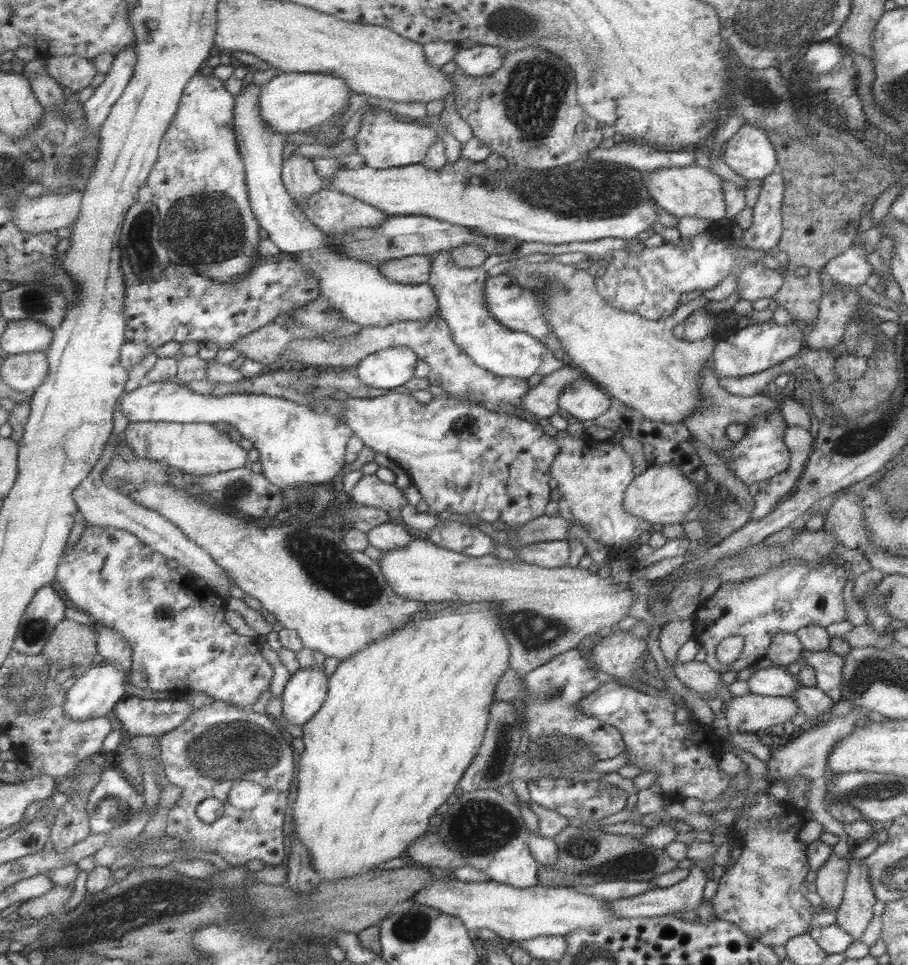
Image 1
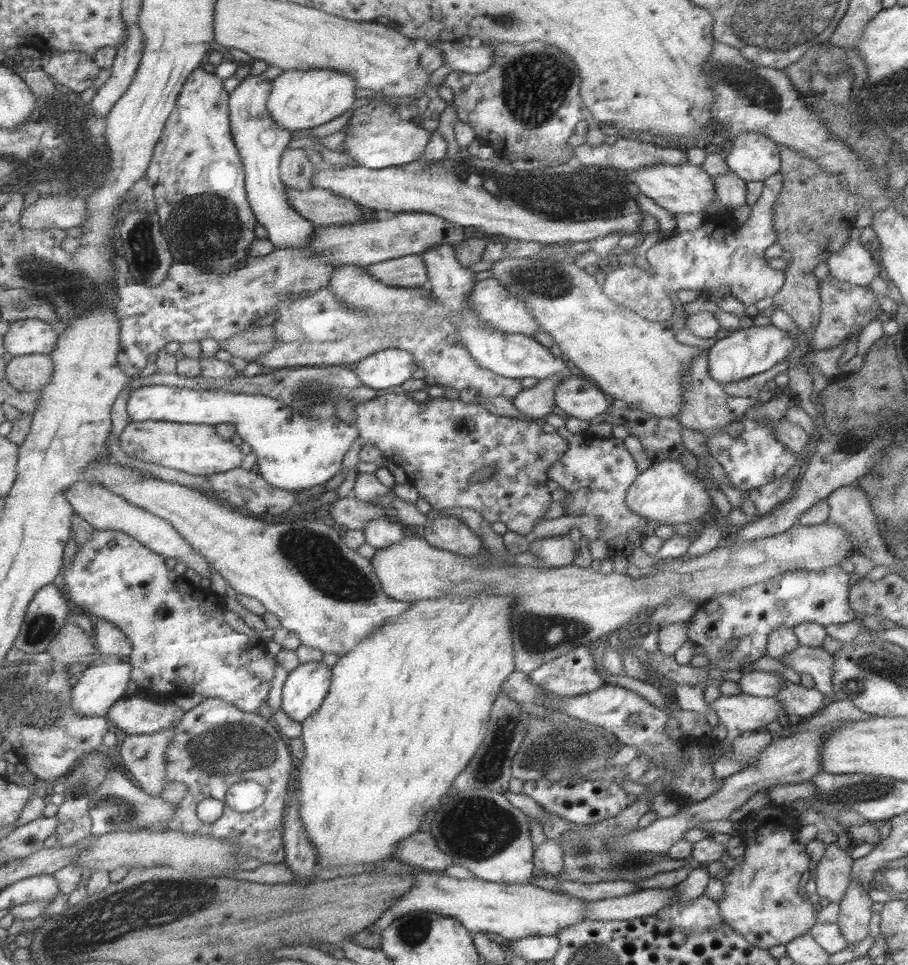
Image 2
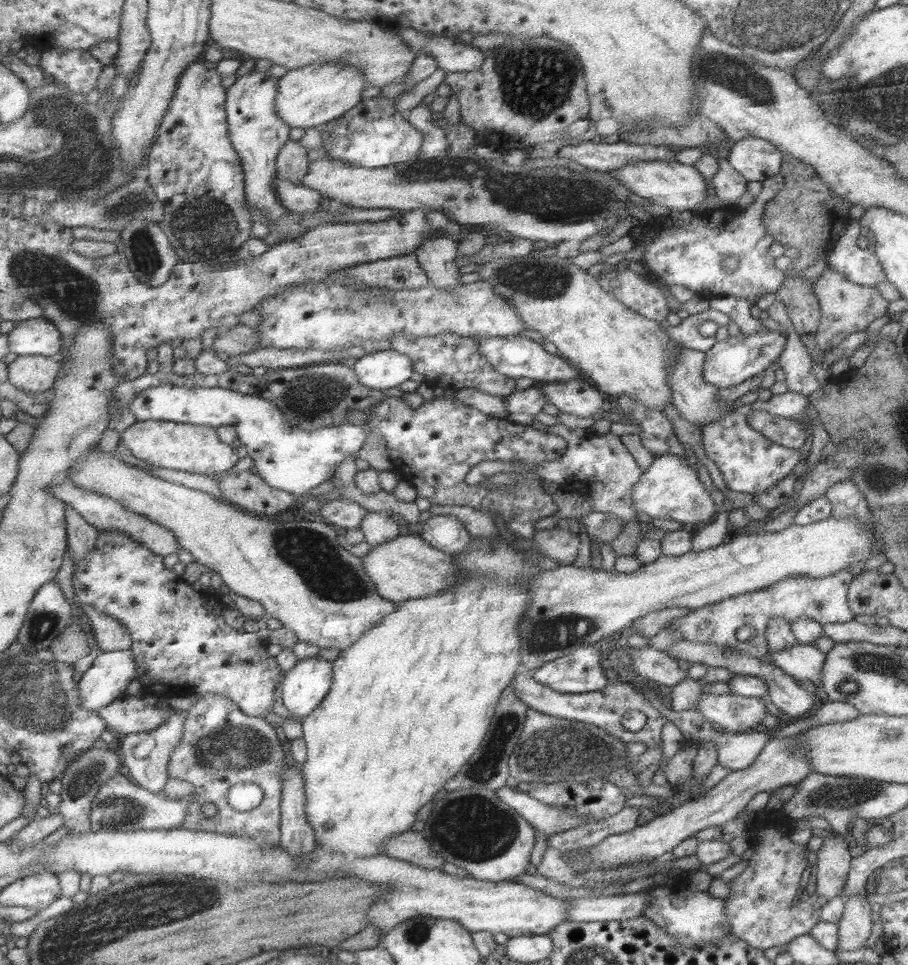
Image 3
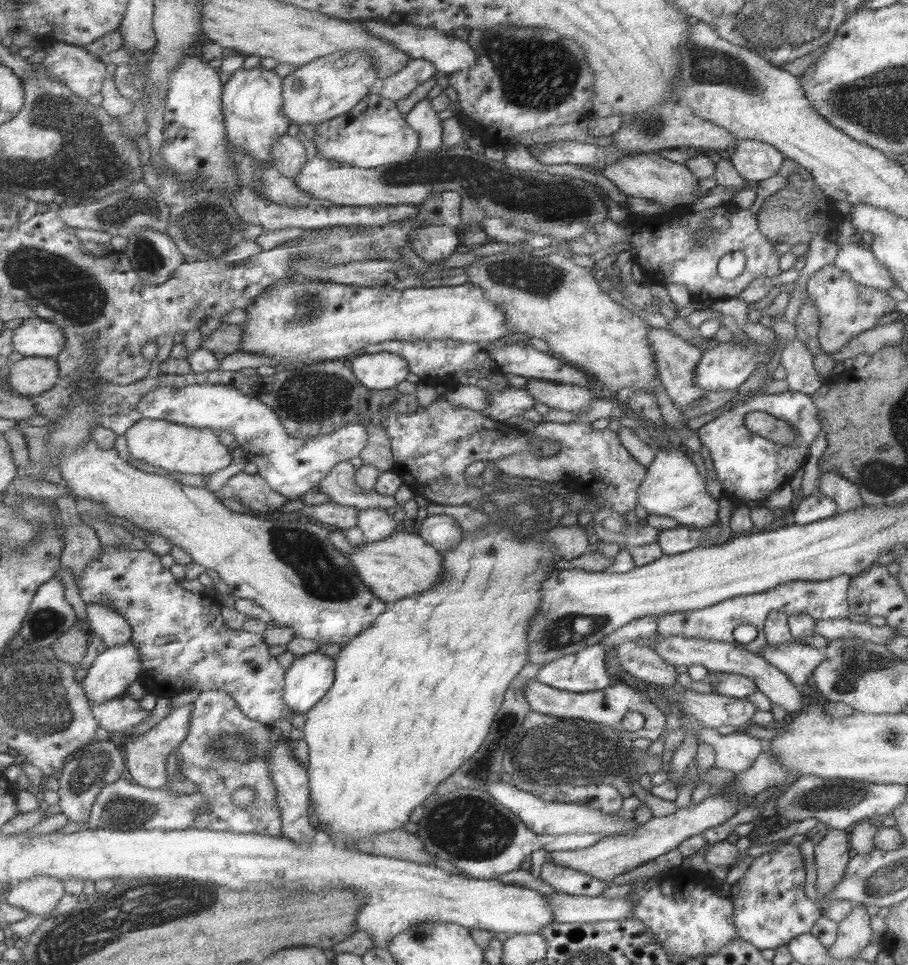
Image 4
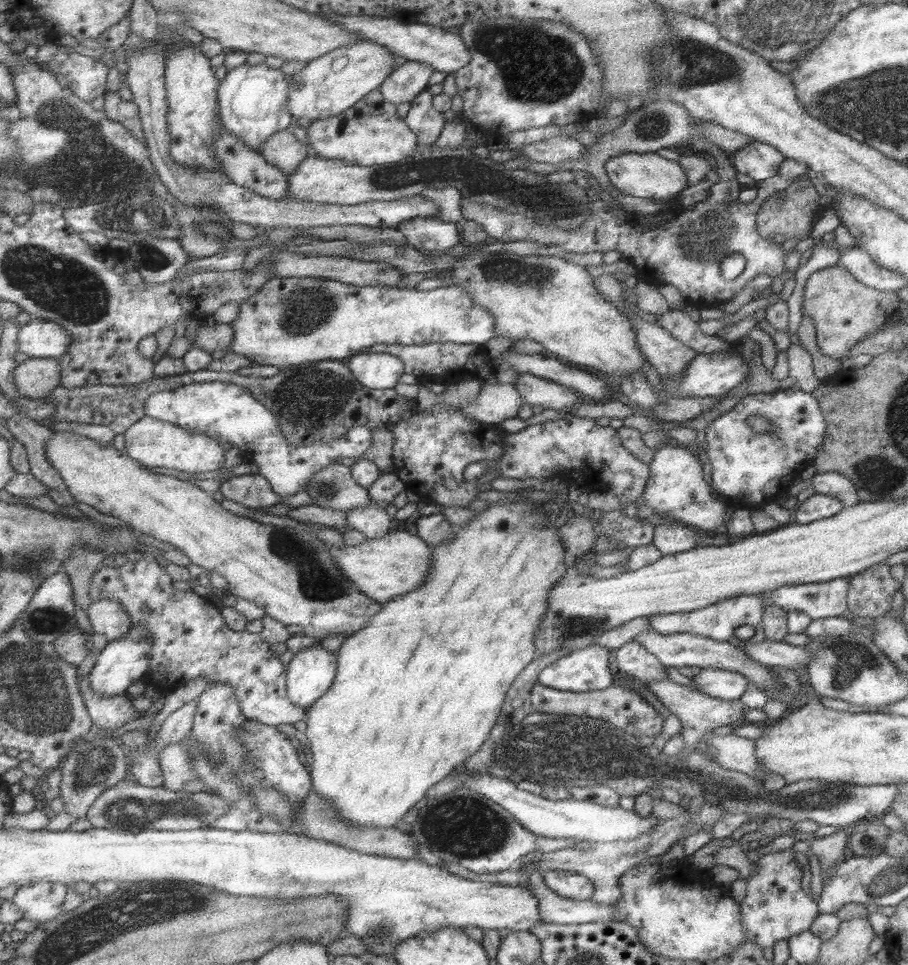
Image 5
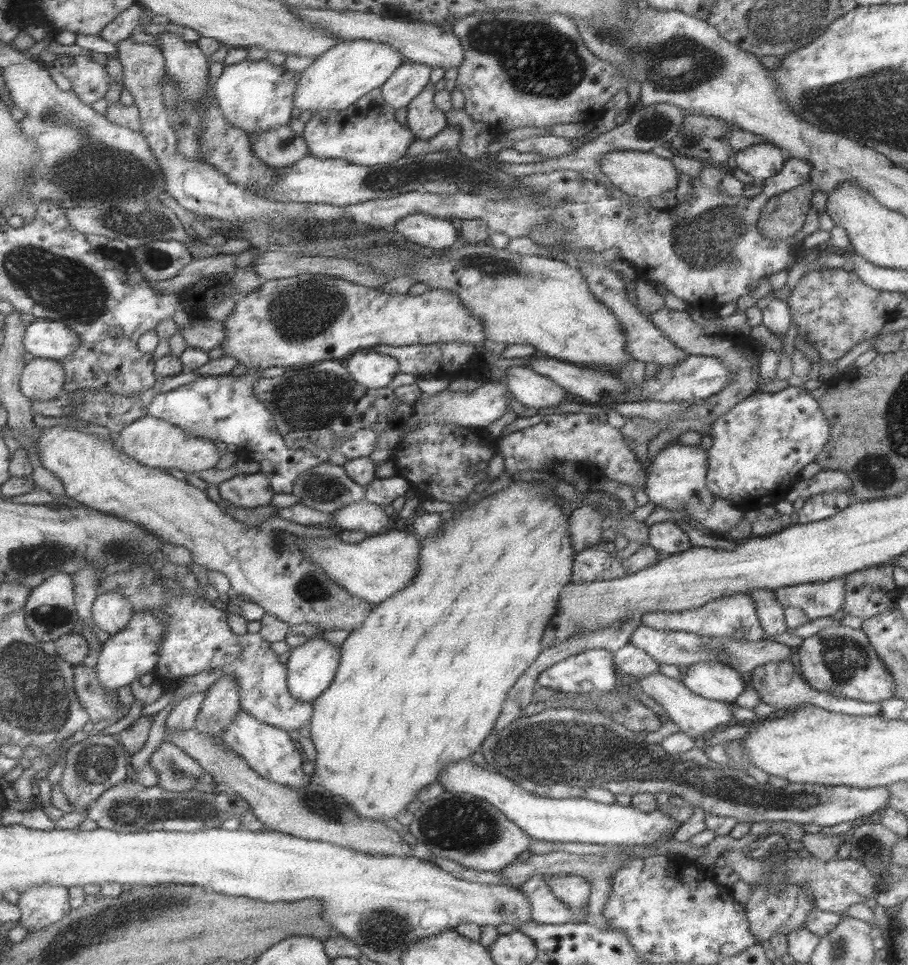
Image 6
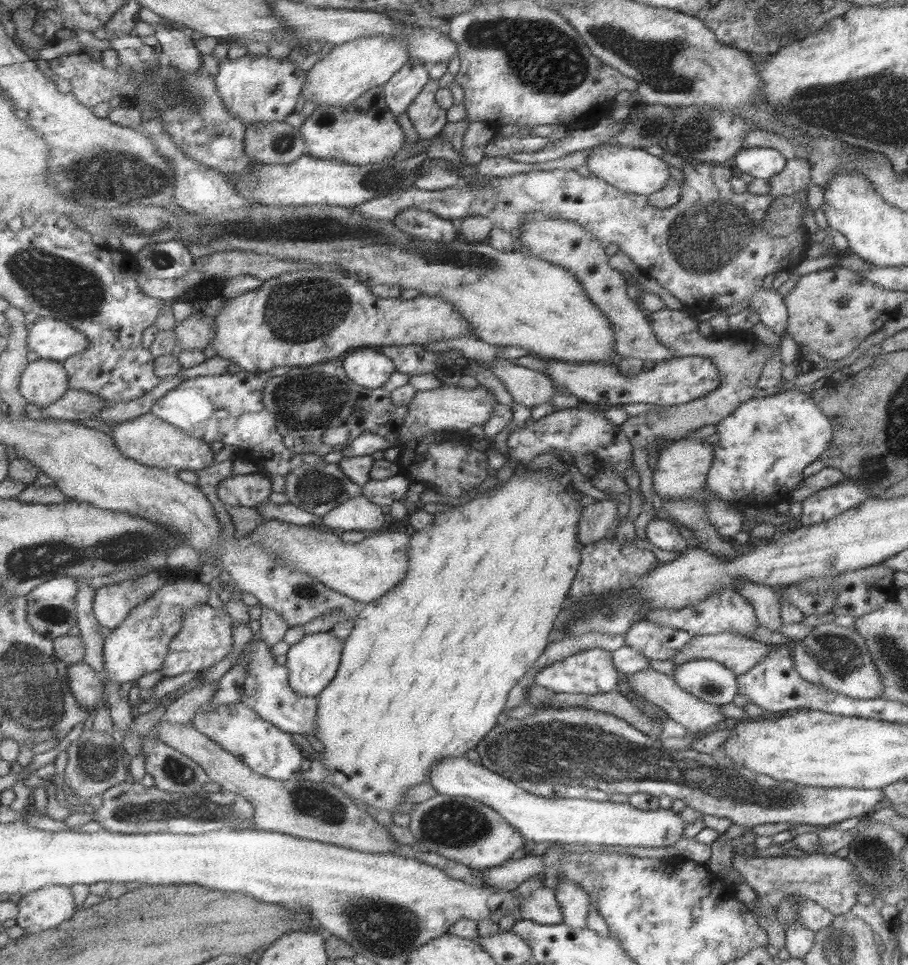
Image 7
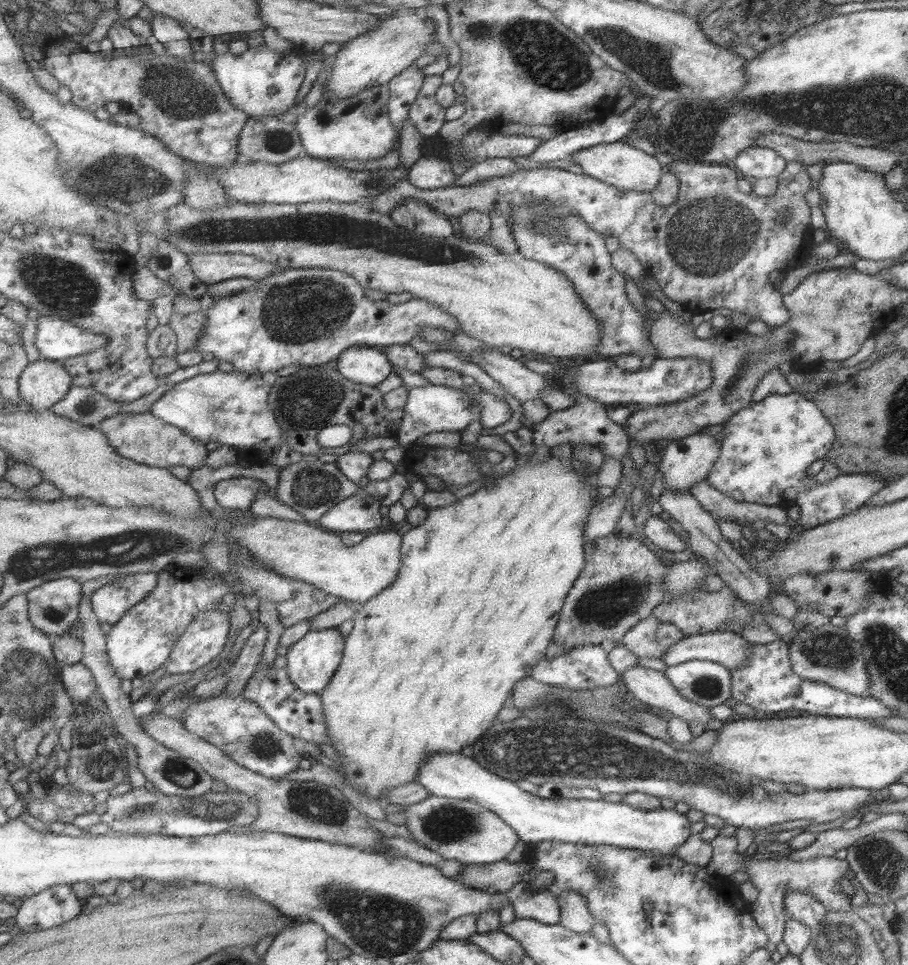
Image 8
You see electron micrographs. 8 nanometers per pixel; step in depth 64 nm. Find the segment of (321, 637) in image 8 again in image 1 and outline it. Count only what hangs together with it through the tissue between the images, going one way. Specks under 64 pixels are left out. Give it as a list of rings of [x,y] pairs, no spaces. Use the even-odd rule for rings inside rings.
[[[300,667],[282,694],[285,718],[293,726],[305,726],[328,699],[330,678],[324,668]]]

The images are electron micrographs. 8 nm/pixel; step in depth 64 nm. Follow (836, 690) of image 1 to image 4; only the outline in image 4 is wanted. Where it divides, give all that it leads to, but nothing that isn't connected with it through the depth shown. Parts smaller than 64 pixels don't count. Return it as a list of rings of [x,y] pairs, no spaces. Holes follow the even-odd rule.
[[[796,641],[779,645],[767,643],[763,651],[756,656],[760,656],[775,669],[783,672],[789,681],[798,687],[806,683],[813,670],[824,660],[820,648],[811,648]]]

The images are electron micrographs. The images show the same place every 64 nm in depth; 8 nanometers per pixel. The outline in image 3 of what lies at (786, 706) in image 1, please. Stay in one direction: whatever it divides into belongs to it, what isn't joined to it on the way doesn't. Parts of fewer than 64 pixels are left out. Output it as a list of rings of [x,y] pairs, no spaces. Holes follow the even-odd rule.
[[[704,694],[694,706],[709,724],[715,722],[727,734],[743,733],[760,724],[767,714],[765,704],[759,697],[746,698],[735,694],[713,696]]]

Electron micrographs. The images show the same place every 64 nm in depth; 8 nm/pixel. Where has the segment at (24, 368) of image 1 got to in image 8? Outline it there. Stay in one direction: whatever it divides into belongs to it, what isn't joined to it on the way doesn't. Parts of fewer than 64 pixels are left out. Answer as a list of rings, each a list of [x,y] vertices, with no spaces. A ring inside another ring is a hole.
[[[41,358],[23,370],[20,393],[35,411],[43,412],[60,403],[73,385],[73,374],[62,362]]]

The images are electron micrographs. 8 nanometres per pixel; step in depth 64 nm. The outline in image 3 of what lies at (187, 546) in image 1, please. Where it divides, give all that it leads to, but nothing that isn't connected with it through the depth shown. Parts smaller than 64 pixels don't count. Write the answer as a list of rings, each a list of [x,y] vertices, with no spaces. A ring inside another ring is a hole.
[[[71,480],[65,482],[65,484],[53,486],[49,491],[51,491],[55,497],[64,500],[66,504],[71,504],[77,512],[80,512],[85,517],[87,522],[96,526],[100,531],[118,530],[127,533],[133,539],[141,541],[147,548],[152,549],[157,554],[161,554],[161,556],[175,554],[182,548],[179,539],[177,539],[177,535],[175,535],[173,531],[167,529],[167,527],[163,527],[161,523],[157,523],[157,521],[153,521],[153,519],[149,519],[149,517],[141,513],[127,509],[125,505],[109,496],[97,493],[97,491],[89,491],[81,488]]]

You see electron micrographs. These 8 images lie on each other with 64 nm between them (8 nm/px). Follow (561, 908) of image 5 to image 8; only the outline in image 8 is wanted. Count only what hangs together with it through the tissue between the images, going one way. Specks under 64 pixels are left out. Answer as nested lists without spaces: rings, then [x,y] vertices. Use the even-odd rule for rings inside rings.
[[[532,880],[521,881],[505,894],[510,899],[516,918],[532,918],[552,925],[561,922],[561,906],[549,888],[537,889]]]

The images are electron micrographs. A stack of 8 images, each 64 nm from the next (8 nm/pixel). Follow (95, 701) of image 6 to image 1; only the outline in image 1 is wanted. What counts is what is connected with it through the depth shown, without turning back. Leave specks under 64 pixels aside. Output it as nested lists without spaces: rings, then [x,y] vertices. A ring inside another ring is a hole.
[[[126,697],[117,704],[113,714],[130,736],[162,736],[179,728],[195,709],[185,700]]]

